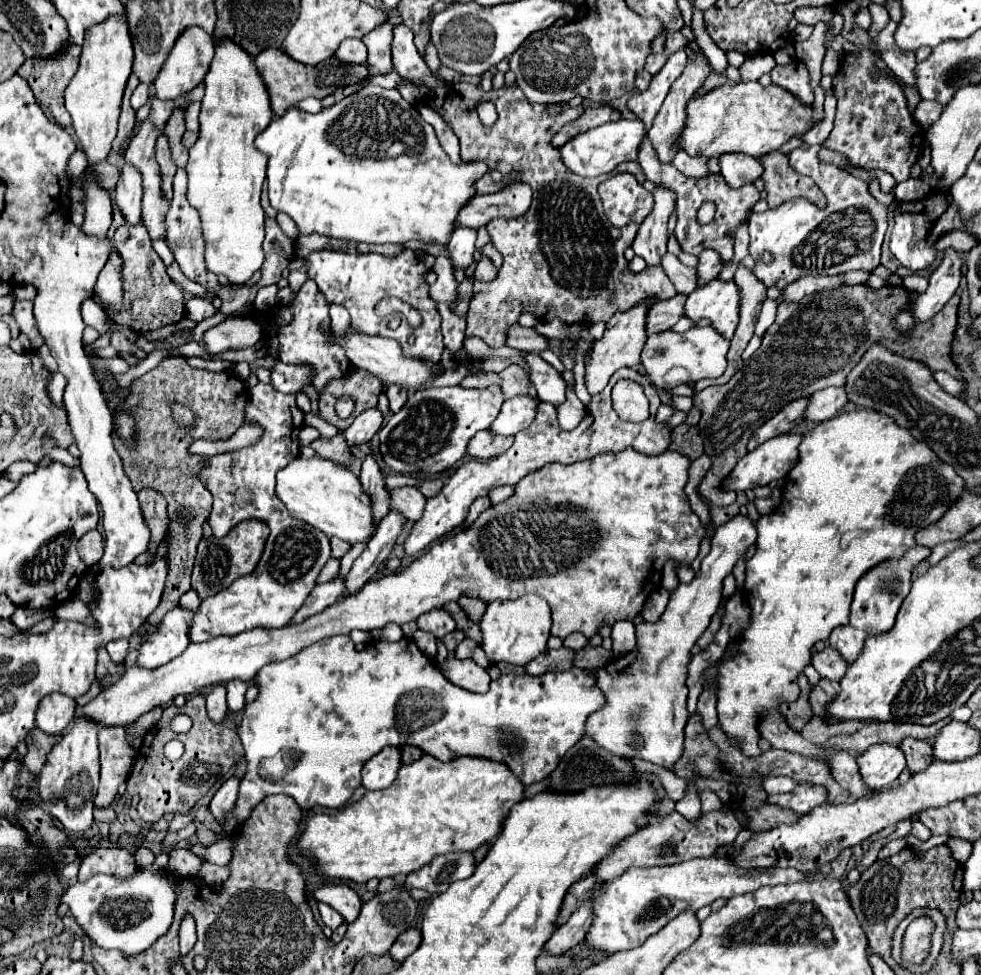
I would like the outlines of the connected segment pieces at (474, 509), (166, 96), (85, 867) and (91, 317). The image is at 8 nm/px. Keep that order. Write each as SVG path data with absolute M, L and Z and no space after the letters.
M477 498L477 500L471 504L469 516L467 516L467 520L465 520L465 528L471 526L471 524L477 520L477 516L479 516L483 510L487 510L489 506L491 506L491 500L489 500L489 498Z
M203 28L185 30L177 38L177 44L173 46L173 52L169 54L169 58L165 62L165 68L161 68L157 80L153 82L155 96L159 100L175 100L181 94L191 92L199 82L203 82L203 78L205 78L205 74L209 70L209 64L213 60L213 50L215 50L215 44L213 44L211 36Z
M95 848L87 850L89 854L81 856L81 868L79 868L79 880L87 880L89 876L95 874L109 874L109 876L119 876L127 878L137 872L135 858L123 850L123 848Z
M87 300L83 306L81 306L81 312L83 312L83 322L91 328L95 328L99 334L107 334L107 326L103 324L105 322L105 312L101 306L95 304L95 300Z

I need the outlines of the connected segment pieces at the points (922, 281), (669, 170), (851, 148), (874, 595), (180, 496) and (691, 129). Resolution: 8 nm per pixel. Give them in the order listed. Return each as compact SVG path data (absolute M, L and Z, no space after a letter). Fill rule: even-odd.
M911 274L911 276L907 276L907 278L903 278L903 286L905 288L915 288L913 292L915 294L921 294L921 290L917 290L917 288L927 288L927 278L923 278L923 276L919 276L919 274Z
M643 138L637 162L641 164L647 180L651 180L653 184L659 184L663 188L669 188L677 194L677 214L679 214L679 218L677 218L675 236L679 240L681 250L689 252L693 256L699 256L701 250L711 248L719 254L721 262L729 262L733 258L733 238L735 238L733 232L741 226L741 220L745 218L745 188L755 188L755 186L747 184L747 186L741 186L737 190L729 188L721 174L705 176L705 178L687 178L681 172L677 172L677 168L673 168L671 164L659 162L657 152L655 152L653 144L649 142L649 138ZM705 202L715 204L715 216L707 226L699 224L699 220L697 220L697 210Z
M861 48L859 56L845 54L839 72L833 76L833 94L837 98L835 128L823 148L843 154L851 166L879 168L889 172L897 182L909 180L909 170L921 154L925 130L917 126L905 104L901 86L875 68L875 56ZM877 72L877 78L871 74Z
M913 546L899 560L897 558L895 560L885 560L885 562L873 566L869 572L865 572L865 576L859 578L857 592L853 594L849 623L835 628L829 637L829 645L836 649L844 660L847 660L847 664L857 660L857 656L861 654L863 644L865 644L867 638L885 634L893 628L897 610L899 610L901 602L905 600L905 596L909 594L909 588L911 588L911 572L929 554L931 554L929 548ZM885 586L891 586L891 592Z
M171 356L165 358L157 368L137 378L131 384L133 392L125 400L123 412L135 420L137 442L129 448L121 442L117 434L117 422L113 418L113 446L121 456L123 470L133 484L135 492L143 488L153 488L161 492L167 500L169 510L169 528L165 534L167 554L163 556L169 564L165 590L157 610L149 616L149 628L155 628L163 616L179 604L181 594L191 588L191 570L197 554L197 544L203 538L203 524L209 520L211 512L211 492L197 480L197 468L201 468L203 456L191 456L187 452L193 440L227 440L237 428L243 424L245 404L249 400L249 386L237 378L233 372L209 372L191 368L185 358ZM181 402L189 404L193 412L197 412L197 428L193 428L193 436L177 436L177 428L173 428L173 418L169 418L169 404Z
M759 82L723 84L689 100L685 128L679 134L679 150L705 158L719 158L729 152L761 158L779 150L789 138L801 138L811 128L811 114L811 106L793 100L793 96L775 84L769 88L763 88Z

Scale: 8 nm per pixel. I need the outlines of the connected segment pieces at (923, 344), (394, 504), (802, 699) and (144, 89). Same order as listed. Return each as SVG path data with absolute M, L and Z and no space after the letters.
M841 284L835 290L815 292L799 302L781 300L777 318L763 336L761 348L743 364L743 368L725 384L711 386L693 398L693 406L701 410L699 434L703 438L705 454L711 458L711 468L701 480L701 494L716 506L735 502L733 492L721 488L721 480L729 476L733 464L747 454L747 440L765 420L773 418L783 406L797 398L807 398L817 390L829 386L843 386L847 374L859 364L861 356L873 346L883 344L893 354L911 358L929 366L931 372L945 370L955 378L961 372L951 362L951 340L957 326L959 296L955 294L945 308L925 324L915 324L911 338L903 338L893 330L893 318L905 310L911 314L915 294L901 286L885 286L871 290L867 284Z
M413 486L389 490L389 508L415 522L425 510L425 496L421 496L421 492L417 492L417 488Z
M805 674L799 676L799 688L801 688L801 694L795 702L791 704L783 704L781 706L781 714L783 718L787 720L787 724L793 728L793 730L801 730L811 718L813 718L813 712L811 712L811 706L809 706L809 692L811 692L811 684L807 680Z
M139 84L131 96L131 108L137 112L143 104L147 104L149 100L149 86L147 84Z

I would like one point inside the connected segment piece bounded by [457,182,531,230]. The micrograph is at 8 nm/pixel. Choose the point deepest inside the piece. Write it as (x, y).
(512, 202)

